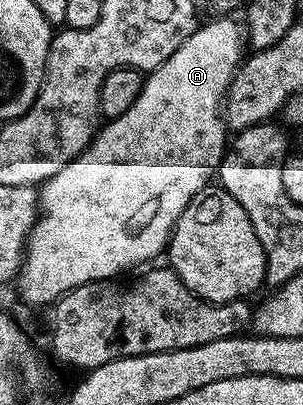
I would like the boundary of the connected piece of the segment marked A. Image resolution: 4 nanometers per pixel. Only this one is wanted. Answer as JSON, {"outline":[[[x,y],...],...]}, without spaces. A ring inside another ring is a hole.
{"outline":[[[215,16],[212,22],[204,21],[199,29],[192,32],[189,40],[165,60],[156,70],[150,71],[144,77],[143,90],[133,100],[125,113],[116,118],[110,119],[106,123],[107,127],[100,129],[95,137],[91,139],[91,145],[83,151],[79,157],[73,159],[61,172],[53,175],[48,182],[42,183],[38,191],[39,196],[39,216],[35,220],[35,226],[31,230],[31,235],[27,237],[27,249],[23,255],[23,265],[20,266],[17,275],[19,290],[23,293],[23,298],[27,302],[32,302],[35,306],[43,306],[54,303],[81,286],[94,285],[117,275],[133,266],[137,266],[147,260],[153,259],[164,253],[167,243],[171,239],[171,230],[175,227],[176,220],[185,212],[185,208],[200,192],[207,189],[209,183],[216,177],[219,169],[219,161],[223,158],[225,147],[229,142],[229,131],[223,121],[222,108],[223,100],[227,96],[227,89],[231,86],[231,81],[235,79],[235,72],[239,69],[245,57],[245,30],[242,25],[239,26],[231,19],[231,16]]]}

